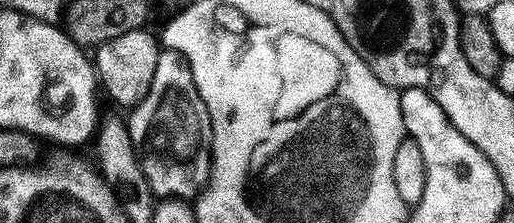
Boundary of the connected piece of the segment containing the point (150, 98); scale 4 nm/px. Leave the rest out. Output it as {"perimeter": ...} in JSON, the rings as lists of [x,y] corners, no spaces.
{"perimeter":[[[161,52],[158,68],[154,68],[154,80],[150,80],[150,92],[138,105],[131,107],[126,121],[130,140],[134,144],[136,161],[144,174],[144,183],[157,199],[188,200],[195,199],[208,185],[212,176],[212,125],[210,112],[192,79],[192,73],[183,58],[171,52]]]}

